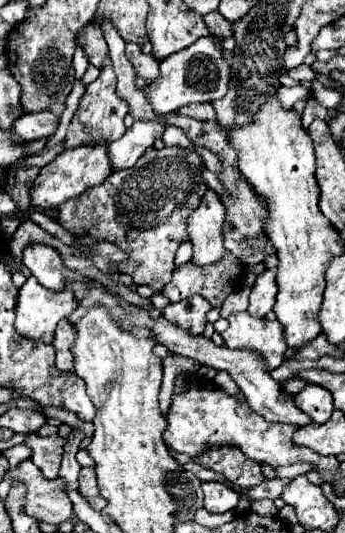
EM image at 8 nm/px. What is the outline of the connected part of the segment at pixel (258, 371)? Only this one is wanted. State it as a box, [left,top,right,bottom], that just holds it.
[83,287,311,425]

